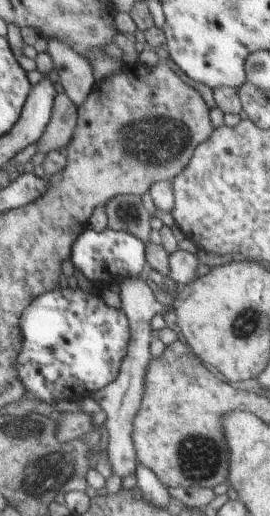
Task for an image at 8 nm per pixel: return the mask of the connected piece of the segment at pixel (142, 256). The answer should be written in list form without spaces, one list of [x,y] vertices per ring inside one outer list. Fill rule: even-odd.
[[[88,228],[73,244],[71,261],[74,268],[82,272],[86,279],[108,287],[111,284],[120,284],[123,280],[146,277],[149,266],[145,246],[146,243],[126,231],[118,232],[107,228],[105,231],[96,232]]]

